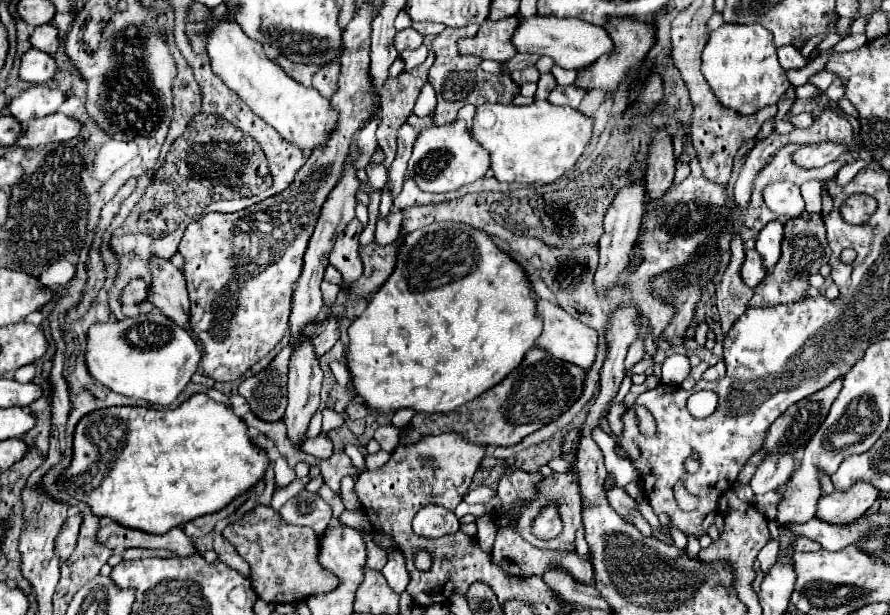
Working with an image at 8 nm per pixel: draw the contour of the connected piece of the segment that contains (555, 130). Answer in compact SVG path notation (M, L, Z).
M536 100L528 106L484 104L478 106L472 136L488 148L492 156L492 172L500 182L550 184L562 178L592 140L594 118L570 106L554 106L548 100Z

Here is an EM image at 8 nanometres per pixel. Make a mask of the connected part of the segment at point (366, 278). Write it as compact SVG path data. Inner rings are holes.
M372 242L366 248L360 248L360 256L364 262L364 274L360 276L358 282L348 286L348 294L362 298L362 296L368 296L374 288L382 286L394 270L396 252L398 248L394 242L388 246L378 246Z

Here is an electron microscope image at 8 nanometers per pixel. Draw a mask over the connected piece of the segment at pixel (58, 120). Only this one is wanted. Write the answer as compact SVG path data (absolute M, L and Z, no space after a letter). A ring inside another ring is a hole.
M56 112L52 116L28 120L28 124L22 124L22 126L24 126L24 132L22 132L20 140L16 140L16 144L22 148L36 148L36 146L50 144L50 142L72 140L82 130L80 120L76 120L72 116L64 116L60 112Z

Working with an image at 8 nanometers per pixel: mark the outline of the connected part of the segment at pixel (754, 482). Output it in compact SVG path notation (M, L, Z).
M776 454L764 458L750 480L754 494L766 494L780 488L788 480L788 476L792 476L794 460L794 454Z

